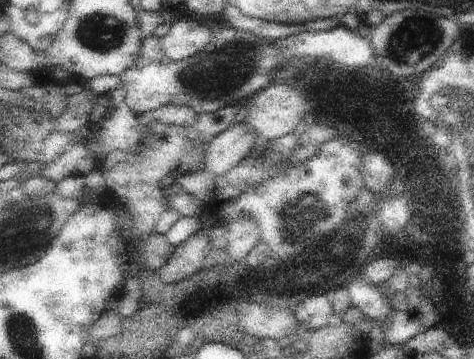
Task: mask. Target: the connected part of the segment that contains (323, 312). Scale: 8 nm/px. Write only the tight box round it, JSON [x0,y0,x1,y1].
[293,294,334,333]

